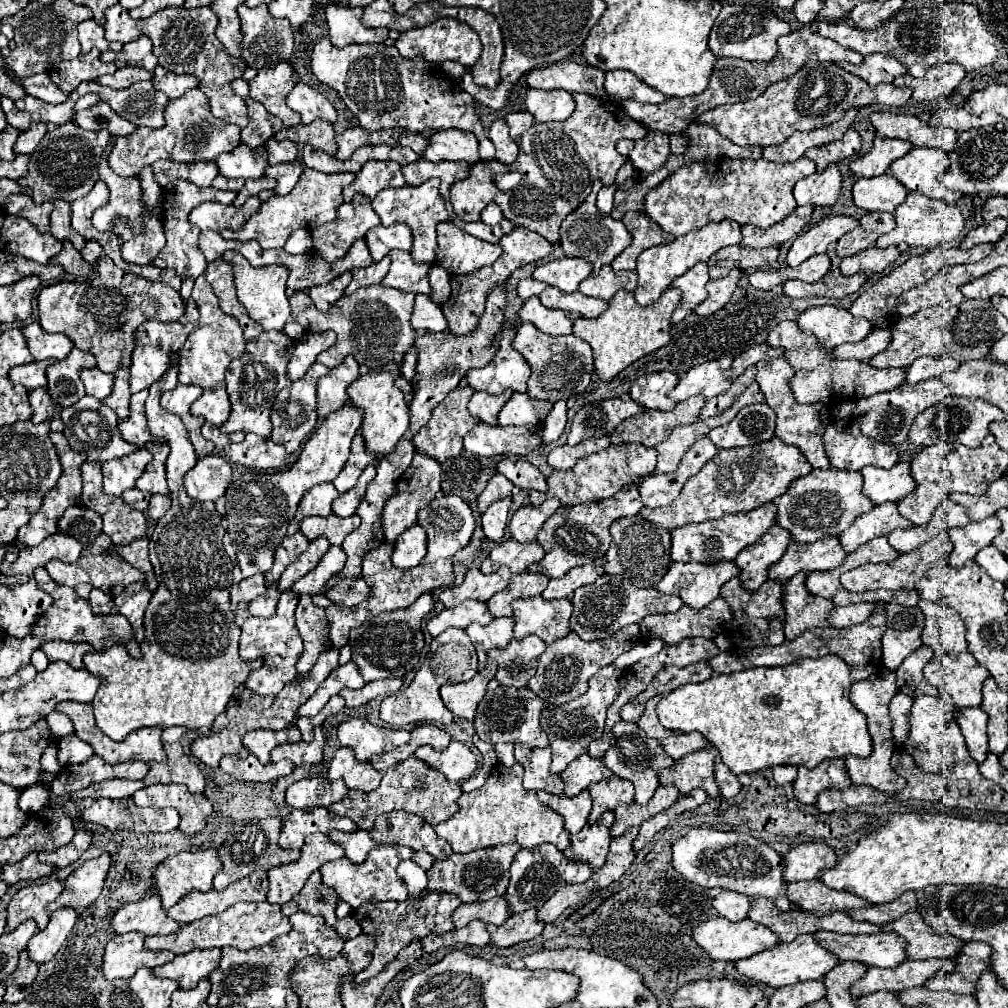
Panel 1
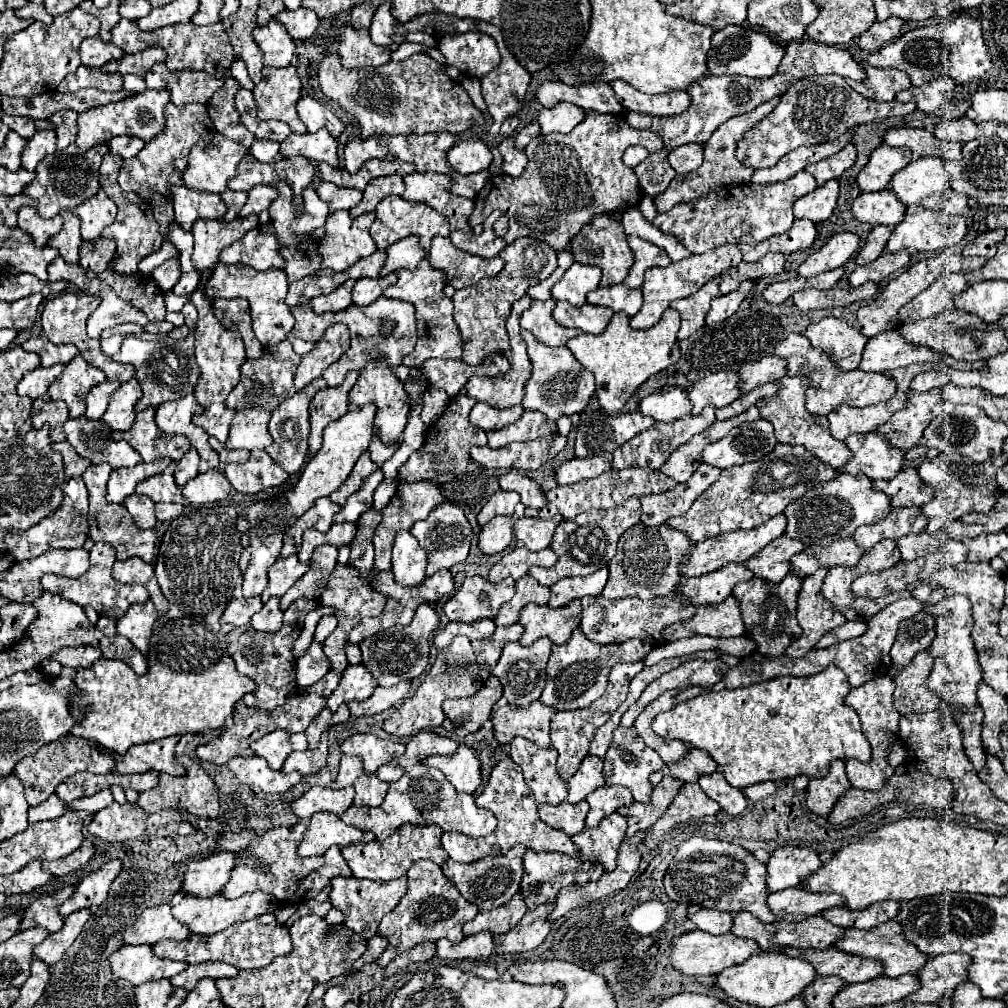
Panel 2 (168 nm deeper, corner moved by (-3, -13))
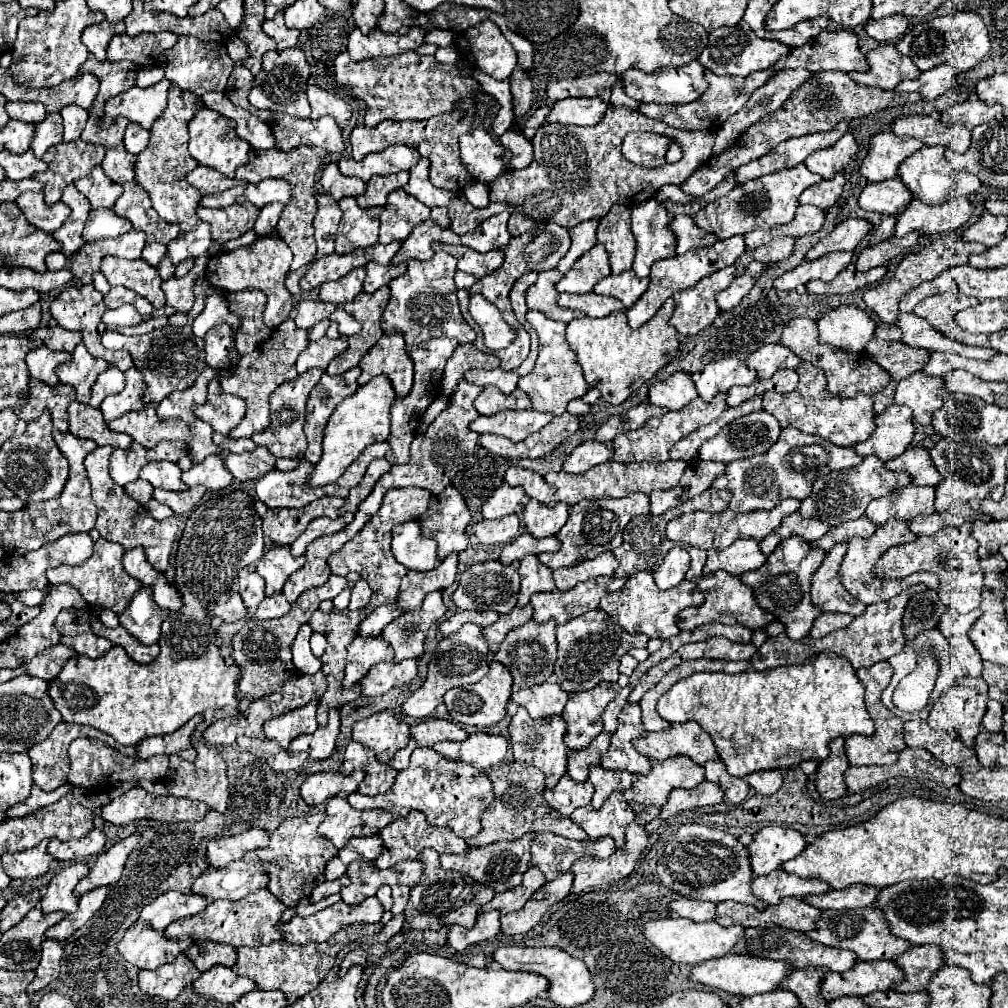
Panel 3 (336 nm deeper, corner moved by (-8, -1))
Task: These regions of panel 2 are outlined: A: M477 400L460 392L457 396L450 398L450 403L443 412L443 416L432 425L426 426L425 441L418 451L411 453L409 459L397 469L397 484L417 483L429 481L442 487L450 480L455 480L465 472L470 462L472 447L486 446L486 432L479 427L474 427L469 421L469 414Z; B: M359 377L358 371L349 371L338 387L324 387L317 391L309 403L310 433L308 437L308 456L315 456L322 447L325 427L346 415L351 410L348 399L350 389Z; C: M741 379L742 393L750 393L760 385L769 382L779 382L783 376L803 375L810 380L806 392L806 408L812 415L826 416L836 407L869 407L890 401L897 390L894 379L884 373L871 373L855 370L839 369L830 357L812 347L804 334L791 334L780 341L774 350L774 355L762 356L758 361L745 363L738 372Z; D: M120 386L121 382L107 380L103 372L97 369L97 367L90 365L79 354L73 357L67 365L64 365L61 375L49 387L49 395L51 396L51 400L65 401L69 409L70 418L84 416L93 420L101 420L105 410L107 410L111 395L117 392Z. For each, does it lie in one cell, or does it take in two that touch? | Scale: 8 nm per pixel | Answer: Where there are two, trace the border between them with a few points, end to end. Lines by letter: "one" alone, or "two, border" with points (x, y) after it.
A: one
B: one
C: two, border (774, 353), (785, 360), (786, 375)
D: two, border (106, 380), (98, 382), (87, 393), (84, 415)

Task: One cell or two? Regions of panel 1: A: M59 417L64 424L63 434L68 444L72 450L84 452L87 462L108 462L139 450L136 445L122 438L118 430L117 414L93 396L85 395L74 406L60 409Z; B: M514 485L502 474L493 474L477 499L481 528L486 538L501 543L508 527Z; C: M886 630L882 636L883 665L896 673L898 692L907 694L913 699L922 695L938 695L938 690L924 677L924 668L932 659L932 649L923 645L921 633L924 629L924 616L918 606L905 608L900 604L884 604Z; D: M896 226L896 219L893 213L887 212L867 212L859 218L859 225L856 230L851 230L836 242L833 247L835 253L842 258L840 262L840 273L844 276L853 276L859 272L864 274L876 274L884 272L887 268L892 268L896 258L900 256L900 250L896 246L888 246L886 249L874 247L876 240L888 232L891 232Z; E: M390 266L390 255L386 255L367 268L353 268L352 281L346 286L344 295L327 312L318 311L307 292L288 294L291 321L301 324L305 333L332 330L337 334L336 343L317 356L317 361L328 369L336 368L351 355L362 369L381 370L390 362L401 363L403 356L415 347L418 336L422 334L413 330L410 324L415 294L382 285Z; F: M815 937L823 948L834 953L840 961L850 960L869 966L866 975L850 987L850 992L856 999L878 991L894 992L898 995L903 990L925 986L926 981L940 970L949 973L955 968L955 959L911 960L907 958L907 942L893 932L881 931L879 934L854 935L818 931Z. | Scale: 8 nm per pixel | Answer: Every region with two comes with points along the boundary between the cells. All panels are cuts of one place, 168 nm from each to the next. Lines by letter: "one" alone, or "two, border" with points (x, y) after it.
A: one
B: two, border (510, 497), (506, 496), (497, 499), (481, 513)
C: two, border (923, 645), (913, 651), (895, 670)
D: two, border (873, 246), (861, 249), (857, 253), (847, 255), (842, 259)
E: two, border (380, 283), (363, 286), (344, 295)
F: two, border (908, 959), (894, 967), (869, 967)

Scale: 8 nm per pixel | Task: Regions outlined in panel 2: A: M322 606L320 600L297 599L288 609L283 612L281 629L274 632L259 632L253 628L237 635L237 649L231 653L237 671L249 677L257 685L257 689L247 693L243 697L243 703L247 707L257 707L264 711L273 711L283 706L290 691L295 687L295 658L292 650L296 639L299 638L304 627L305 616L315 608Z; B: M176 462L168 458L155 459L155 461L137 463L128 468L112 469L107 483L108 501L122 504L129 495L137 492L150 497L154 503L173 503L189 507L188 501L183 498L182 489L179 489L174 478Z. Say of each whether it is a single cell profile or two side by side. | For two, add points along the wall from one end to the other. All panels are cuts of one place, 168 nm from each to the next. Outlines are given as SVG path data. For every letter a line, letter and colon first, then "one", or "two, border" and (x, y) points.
A: one
B: two, border (172, 462), (160, 472), (142, 480), (136, 486), (136, 491)

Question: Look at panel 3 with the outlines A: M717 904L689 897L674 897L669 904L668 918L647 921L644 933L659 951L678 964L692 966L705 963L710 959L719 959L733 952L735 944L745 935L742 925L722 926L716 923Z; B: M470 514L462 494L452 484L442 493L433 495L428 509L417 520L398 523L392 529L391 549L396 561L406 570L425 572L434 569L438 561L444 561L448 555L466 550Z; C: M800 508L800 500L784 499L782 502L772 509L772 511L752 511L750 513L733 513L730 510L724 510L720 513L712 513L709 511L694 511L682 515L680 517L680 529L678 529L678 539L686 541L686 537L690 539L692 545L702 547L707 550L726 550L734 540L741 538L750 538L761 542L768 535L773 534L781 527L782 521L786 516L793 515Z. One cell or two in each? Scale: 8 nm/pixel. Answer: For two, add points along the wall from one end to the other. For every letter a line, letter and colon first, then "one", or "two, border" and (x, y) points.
A: two, border (669, 916), (680, 916), (697, 921), (714, 921)
B: two, border (417, 520), (420, 532), (424, 536), (430, 537), (436, 544), (436, 558), (438, 560)
C: one

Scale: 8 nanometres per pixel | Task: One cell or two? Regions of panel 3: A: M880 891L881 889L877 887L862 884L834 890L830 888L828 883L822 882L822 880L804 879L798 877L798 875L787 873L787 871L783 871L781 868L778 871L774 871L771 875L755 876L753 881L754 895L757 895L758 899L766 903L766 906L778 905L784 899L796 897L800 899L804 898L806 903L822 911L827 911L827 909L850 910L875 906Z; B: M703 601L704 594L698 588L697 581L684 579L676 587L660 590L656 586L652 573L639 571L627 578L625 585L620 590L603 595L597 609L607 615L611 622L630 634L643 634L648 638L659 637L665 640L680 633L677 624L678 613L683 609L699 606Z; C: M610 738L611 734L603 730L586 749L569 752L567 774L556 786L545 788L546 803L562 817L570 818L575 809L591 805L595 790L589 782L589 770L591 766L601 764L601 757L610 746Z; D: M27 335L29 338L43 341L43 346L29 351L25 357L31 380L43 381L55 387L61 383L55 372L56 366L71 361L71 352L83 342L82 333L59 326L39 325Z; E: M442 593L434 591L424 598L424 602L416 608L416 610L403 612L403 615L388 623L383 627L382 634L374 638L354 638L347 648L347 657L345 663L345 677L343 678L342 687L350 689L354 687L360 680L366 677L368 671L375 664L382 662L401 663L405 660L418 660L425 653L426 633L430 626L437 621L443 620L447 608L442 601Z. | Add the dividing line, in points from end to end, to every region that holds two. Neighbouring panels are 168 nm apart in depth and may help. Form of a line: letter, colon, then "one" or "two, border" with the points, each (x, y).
A: two, border (831, 889), (821, 894), (808, 894), (802, 897)
B: one
C: two, border (566, 774), (577, 782), (588, 781)
D: two, border (43, 346), (45, 345), (54, 350), (68, 350), (70, 352)
E: two, border (382, 634), (381, 636), (385, 643), (393, 652), (393, 660)

